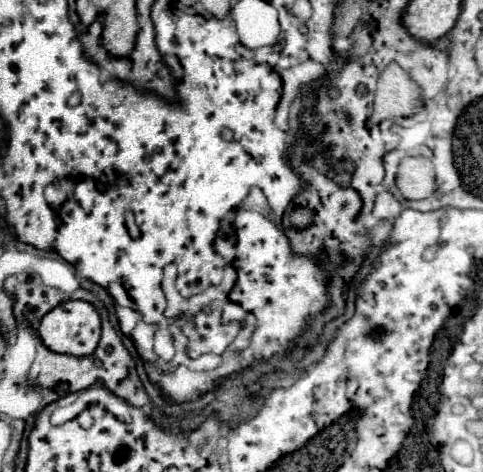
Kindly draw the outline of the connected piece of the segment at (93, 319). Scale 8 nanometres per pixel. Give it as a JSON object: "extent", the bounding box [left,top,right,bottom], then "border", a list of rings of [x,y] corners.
{"extent":[38,301,100,357],"border":[[[64,301],[42,317],[38,335],[40,335],[42,343],[54,353],[64,353],[64,355],[72,355],[72,357],[88,357],[94,353],[94,349],[98,345],[100,315],[86,301]]]}

